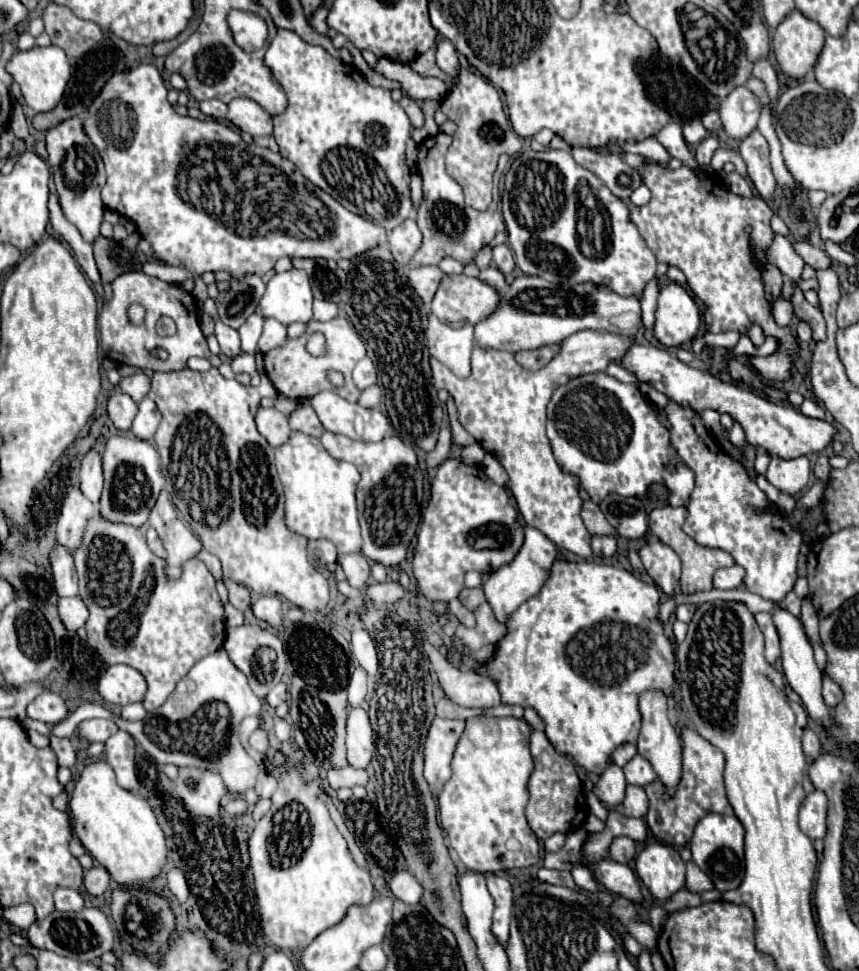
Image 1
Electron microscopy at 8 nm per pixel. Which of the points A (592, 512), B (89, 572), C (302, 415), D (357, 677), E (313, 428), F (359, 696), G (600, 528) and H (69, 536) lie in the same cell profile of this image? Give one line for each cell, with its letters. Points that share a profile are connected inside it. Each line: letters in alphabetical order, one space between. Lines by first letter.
A G
B
C E
D F
H

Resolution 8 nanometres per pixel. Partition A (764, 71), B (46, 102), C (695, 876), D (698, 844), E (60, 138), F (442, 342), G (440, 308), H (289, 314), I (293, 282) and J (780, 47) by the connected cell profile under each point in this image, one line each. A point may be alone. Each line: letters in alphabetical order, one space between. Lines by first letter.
A
B
C
D
E
F
G
H I
J

